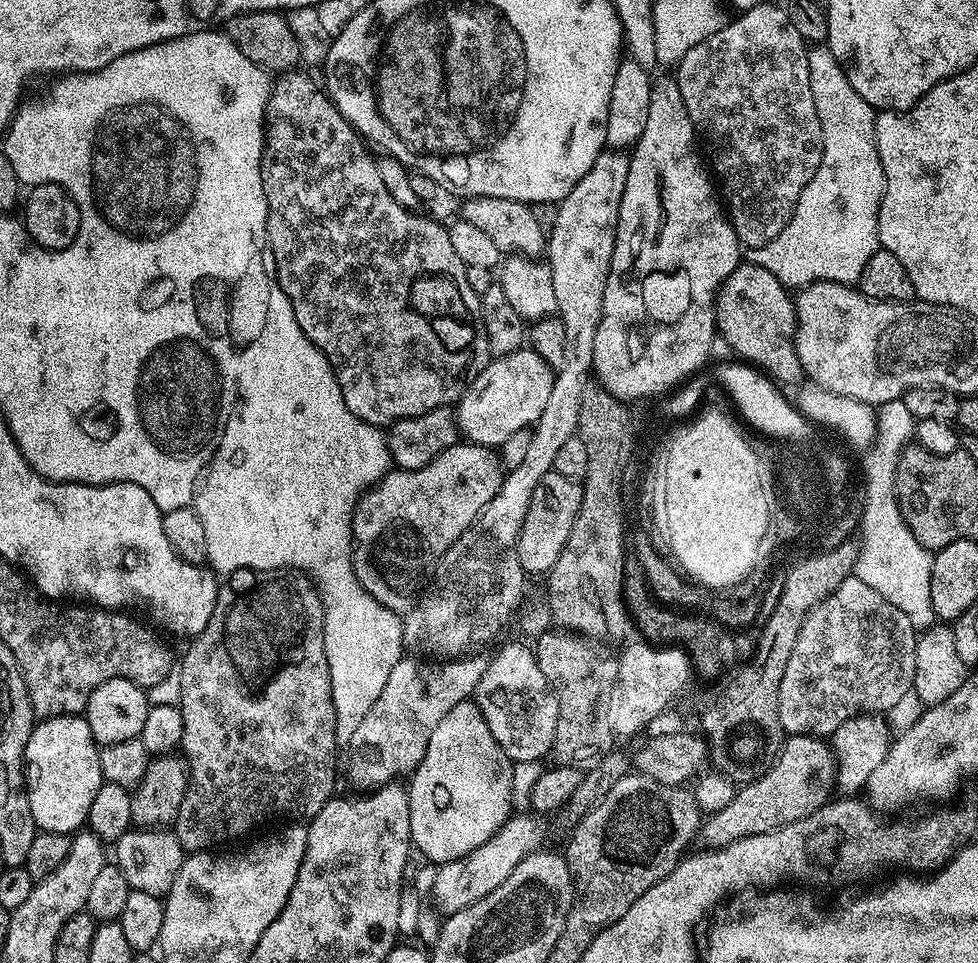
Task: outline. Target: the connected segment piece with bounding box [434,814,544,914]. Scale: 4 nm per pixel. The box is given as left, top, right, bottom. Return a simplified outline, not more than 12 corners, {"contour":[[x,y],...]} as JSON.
{"contour":[[513,815],[478,850],[439,865],[434,899],[466,910],[543,845],[543,819]]}

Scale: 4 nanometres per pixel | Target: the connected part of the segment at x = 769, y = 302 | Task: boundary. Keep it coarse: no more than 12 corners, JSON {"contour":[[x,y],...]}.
{"contour":[[742,262],[716,331],[777,385],[805,379],[795,299]]}

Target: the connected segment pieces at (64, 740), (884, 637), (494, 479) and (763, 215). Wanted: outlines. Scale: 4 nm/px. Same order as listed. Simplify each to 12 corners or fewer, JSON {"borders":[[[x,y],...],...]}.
{"borders":[[[83,715],[49,716],[24,751],[30,814],[75,834],[105,784]],[[855,574],[808,615],[778,690],[785,733],[888,714],[918,629]],[[493,449],[389,470],[350,512],[350,572],[411,613],[498,494]],[[762,2],[674,75],[745,249],[822,162],[809,45]]]}

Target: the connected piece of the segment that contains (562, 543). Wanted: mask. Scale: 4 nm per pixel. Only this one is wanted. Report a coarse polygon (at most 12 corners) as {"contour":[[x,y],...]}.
{"contour":[[546,473],[516,537],[525,573],[551,573],[584,489]]}

